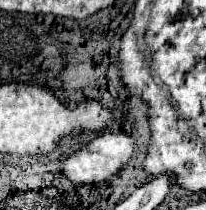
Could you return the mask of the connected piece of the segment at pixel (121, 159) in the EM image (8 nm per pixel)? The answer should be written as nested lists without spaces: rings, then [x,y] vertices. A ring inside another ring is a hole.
[[[104,132],[66,156],[58,170],[70,182],[102,182],[116,174],[130,160],[132,152],[134,138]]]

